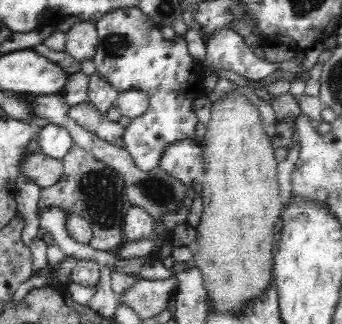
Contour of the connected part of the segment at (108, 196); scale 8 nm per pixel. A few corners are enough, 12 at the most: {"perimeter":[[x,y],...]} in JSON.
{"perimeter":[[72,145],[48,207],[82,216],[92,249],[115,251],[132,204],[105,163]]}

